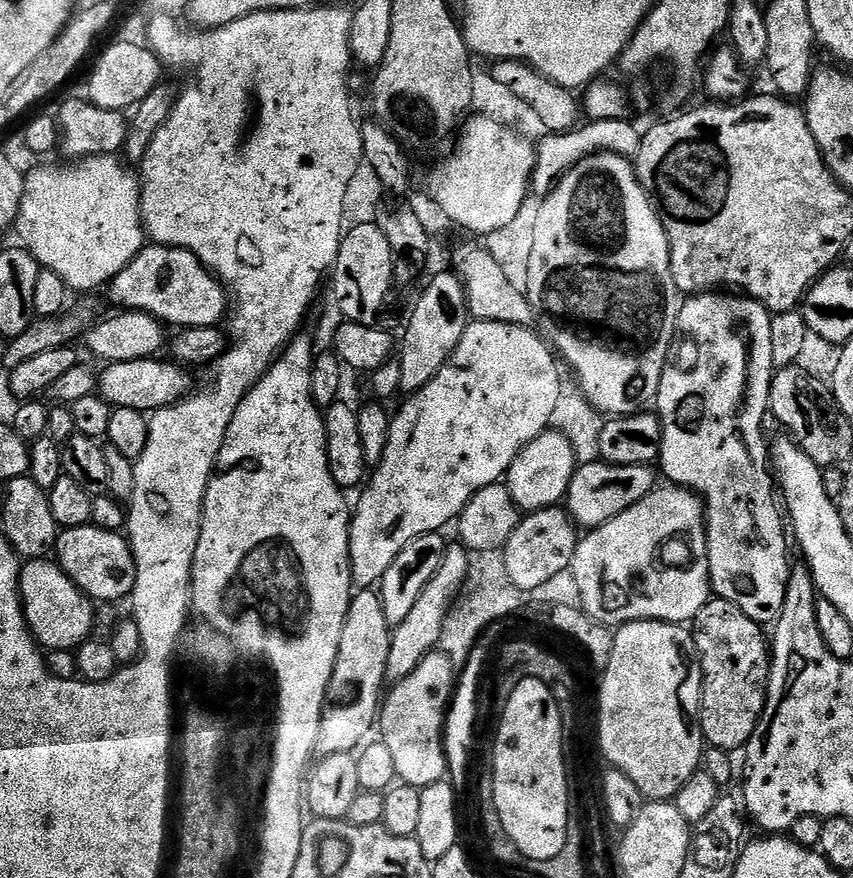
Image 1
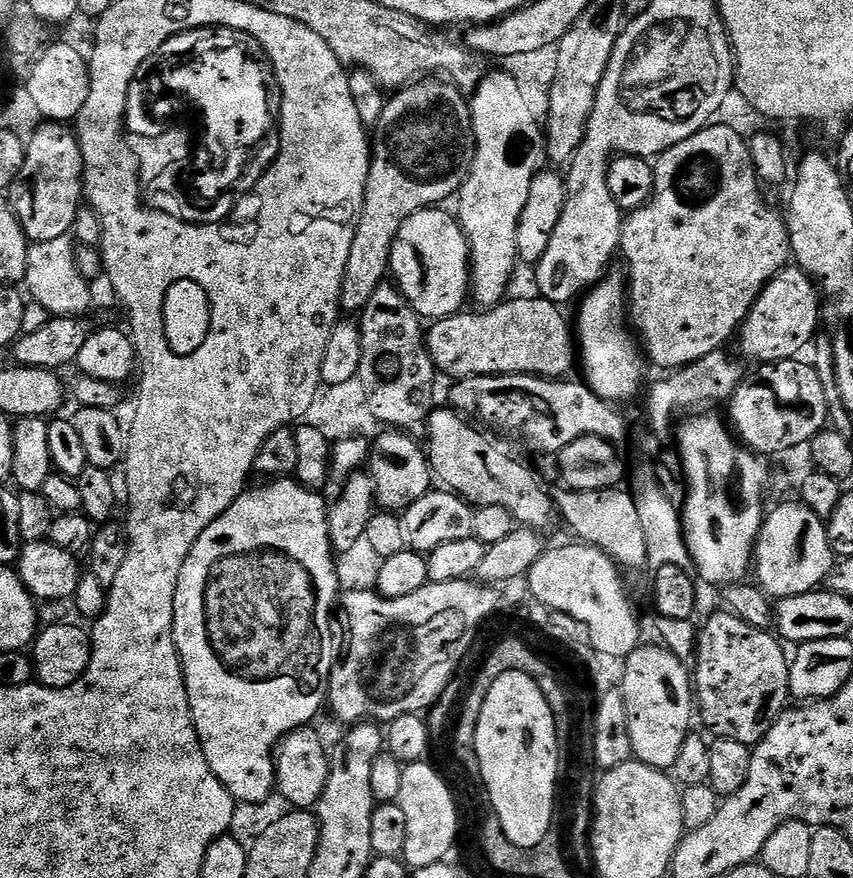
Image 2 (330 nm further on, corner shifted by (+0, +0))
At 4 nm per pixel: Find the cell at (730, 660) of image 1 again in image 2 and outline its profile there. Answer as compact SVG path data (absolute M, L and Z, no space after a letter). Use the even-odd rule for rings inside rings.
M727 610L716 612L708 621L699 629L696 637L696 668L694 671L694 700L698 705L698 716L704 719L704 724L713 733L711 734L716 738L732 738L734 742L742 742L749 746L759 744L760 739L770 730L770 726L774 726L774 722L780 717L781 712L785 711L786 705L790 700L788 675L790 656L787 652L784 653L785 645L771 631L763 628L755 628L750 626L750 622L742 622L742 618L738 618L734 613Z

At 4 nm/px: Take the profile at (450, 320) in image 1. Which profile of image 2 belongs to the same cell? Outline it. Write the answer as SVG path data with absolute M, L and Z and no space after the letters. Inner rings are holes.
M384 430L376 441L371 441L366 468L376 487L376 502L381 509L393 514L403 513L405 508L418 502L418 498L433 491L434 477L427 451L416 444L419 443L407 432L399 430Z

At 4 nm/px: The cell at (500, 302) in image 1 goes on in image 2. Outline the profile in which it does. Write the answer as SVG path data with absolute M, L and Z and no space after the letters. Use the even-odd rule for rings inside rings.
M440 206L418 210L400 224L394 238L390 276L408 305L425 321L455 316L470 300L468 239L459 219Z

